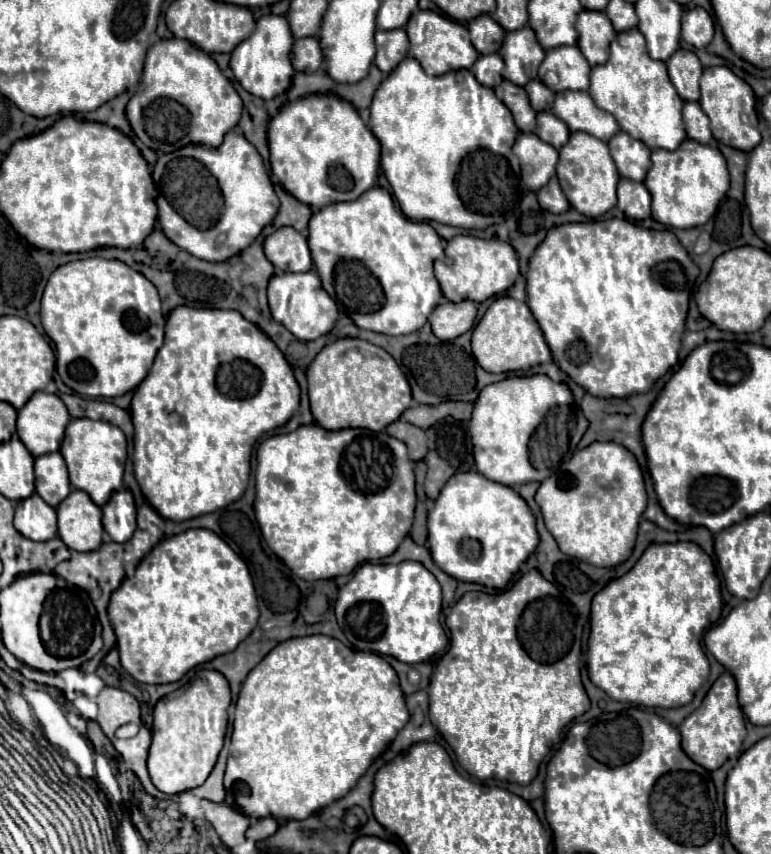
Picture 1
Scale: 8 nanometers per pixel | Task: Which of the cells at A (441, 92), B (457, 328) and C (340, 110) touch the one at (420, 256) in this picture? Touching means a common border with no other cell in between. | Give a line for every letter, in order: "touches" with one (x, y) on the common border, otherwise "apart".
A: touches (404, 213)
B: touches (433, 309)
C: touches (346, 201)

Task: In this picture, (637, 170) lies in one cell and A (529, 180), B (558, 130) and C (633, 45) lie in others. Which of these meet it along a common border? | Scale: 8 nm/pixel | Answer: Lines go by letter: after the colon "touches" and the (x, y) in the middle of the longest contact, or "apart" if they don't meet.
A: apart
B: apart
C: touches (637, 139)

